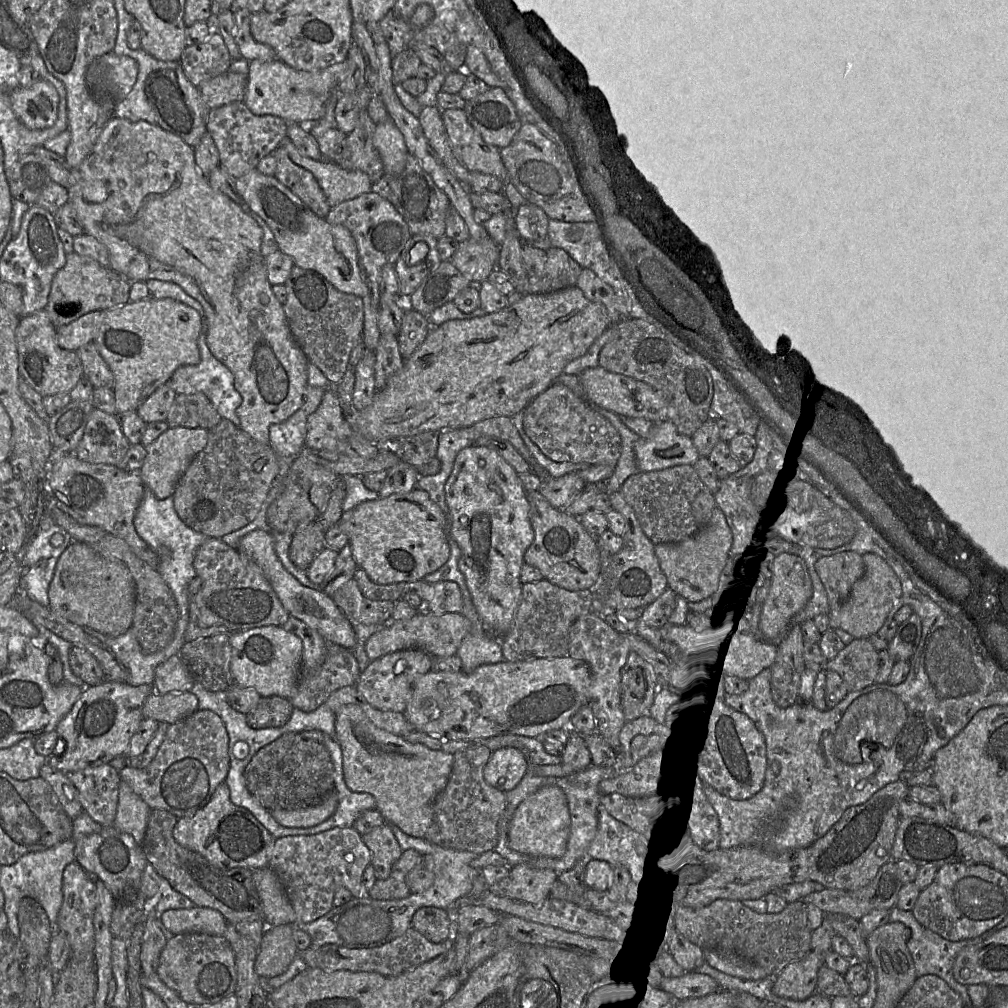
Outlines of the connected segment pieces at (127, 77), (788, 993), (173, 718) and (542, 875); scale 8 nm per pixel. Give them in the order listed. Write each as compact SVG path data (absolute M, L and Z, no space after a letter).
M109 52L95 58L87 68L86 82L89 91L92 86L104 85L116 103L124 100L136 82L138 64L126 56Z
M810 951L803 959L786 966L773 978L773 993L781 998L803 1001L817 991L817 976L824 953Z
M191 691L158 694L154 692L142 709L144 719L174 724L198 710L198 698Z
M526 864L511 866L508 874L487 889L495 895L524 902L545 901L558 873L552 869L537 869Z

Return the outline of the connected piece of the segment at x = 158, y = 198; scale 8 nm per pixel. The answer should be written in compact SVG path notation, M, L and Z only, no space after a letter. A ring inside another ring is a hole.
M111 118L100 133L92 152L78 168L80 179L68 188L69 200L85 229L85 233L94 236L103 243L110 254L110 268L123 275L129 281L147 281L158 279L171 281L180 285L189 295L202 305L208 320L206 342L212 354L234 375L234 387L242 396L242 403L236 413L240 419L240 428L255 440L270 444L269 426L280 423L294 414L304 402L307 383L308 359L295 340L281 304L273 293L272 285L267 278L265 257L261 254L264 232L258 223L227 195L216 191L209 180L199 170L194 148L180 137L165 131L159 125L151 125L146 121L132 122L125 118Z

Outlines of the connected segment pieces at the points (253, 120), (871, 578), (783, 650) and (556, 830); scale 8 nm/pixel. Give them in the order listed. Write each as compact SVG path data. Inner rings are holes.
M236 101L211 109L207 118L206 130L218 149L220 165L237 179L256 169L261 159L273 154L282 142L288 139L288 123L274 115L254 115L243 101Z
M876 554L862 556L864 575L852 586L847 600L838 608L829 610L829 628L841 629L853 639L867 639L877 633L902 596L902 587L891 567Z
M792 626L779 643L776 659L770 667L771 695L774 703L786 708L798 702L800 677L805 669L800 626Z
M556 785L543 786L516 808L509 824L509 846L532 856L559 857L567 849L570 825L571 817L564 791Z

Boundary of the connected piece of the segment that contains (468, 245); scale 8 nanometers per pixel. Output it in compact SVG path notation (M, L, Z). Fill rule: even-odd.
M490 237L482 241L467 239L460 242L449 260L472 285L487 280L490 273L498 268L500 246Z

